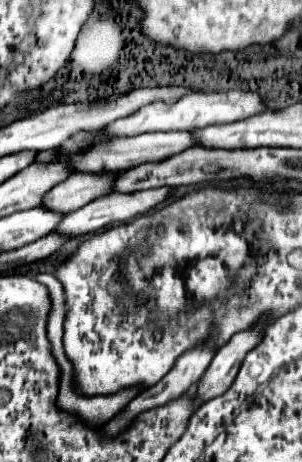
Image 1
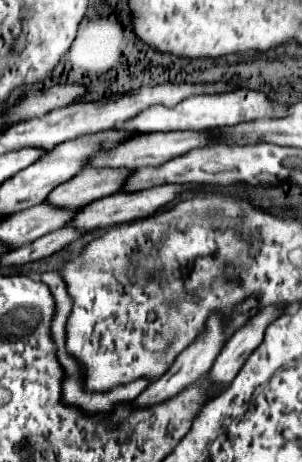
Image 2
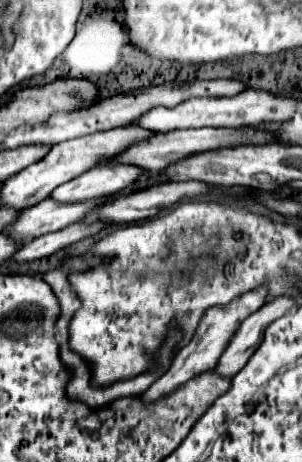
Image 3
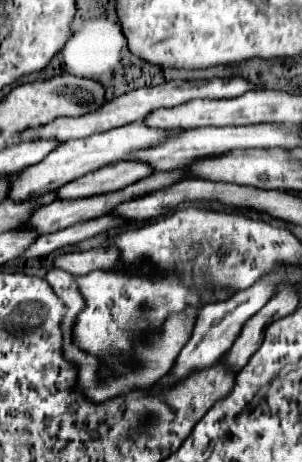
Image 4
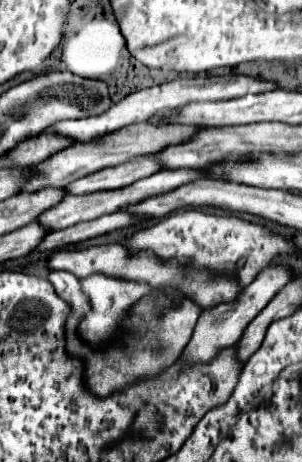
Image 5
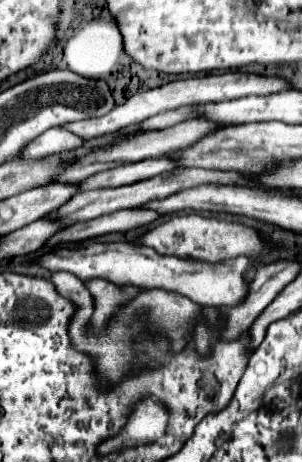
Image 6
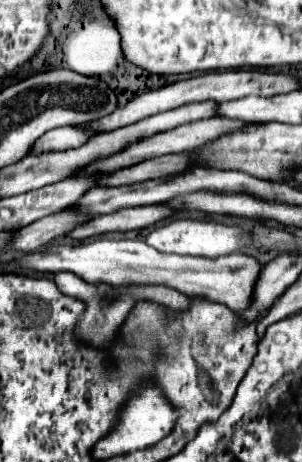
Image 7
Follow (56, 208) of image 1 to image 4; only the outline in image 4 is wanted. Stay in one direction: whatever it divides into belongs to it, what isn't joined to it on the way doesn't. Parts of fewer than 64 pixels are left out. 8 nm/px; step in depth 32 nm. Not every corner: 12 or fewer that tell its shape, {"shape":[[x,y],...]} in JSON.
{"shape":[[116,162],[56,190],[76,200],[122,190],[152,174],[148,164]]}

